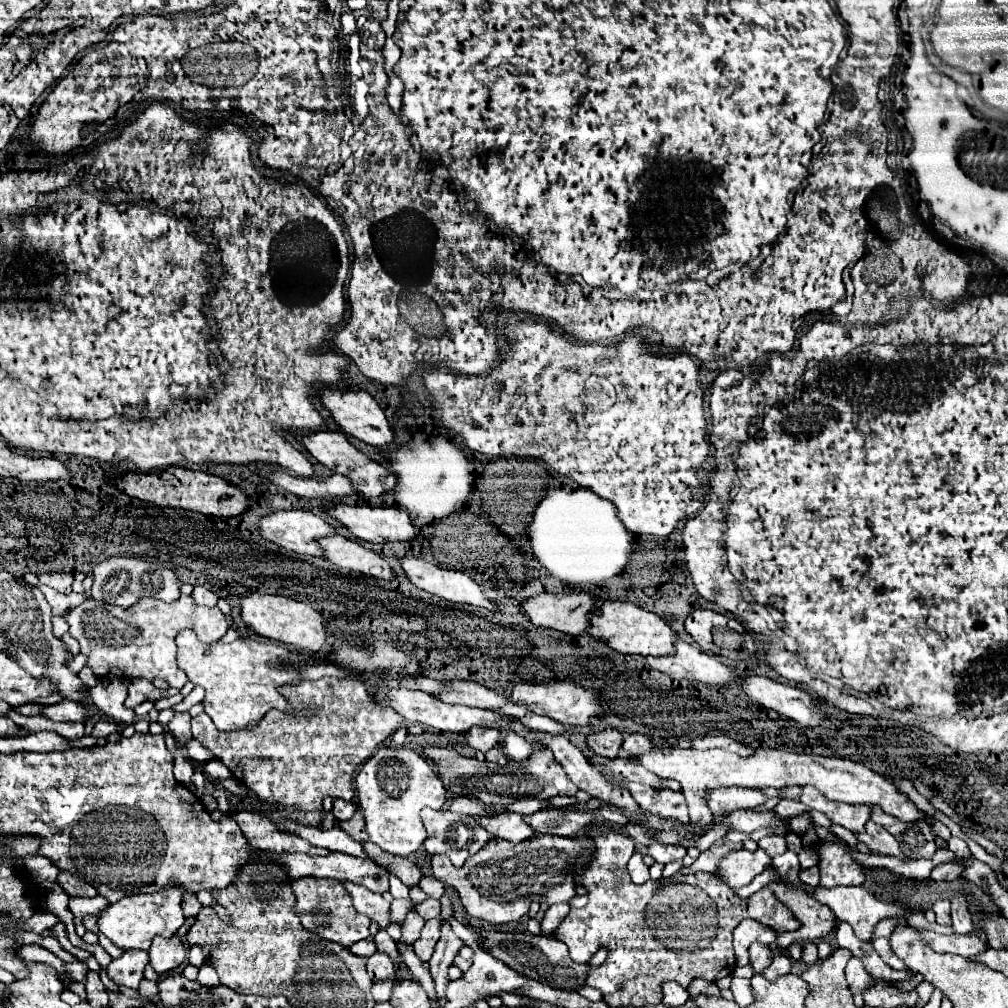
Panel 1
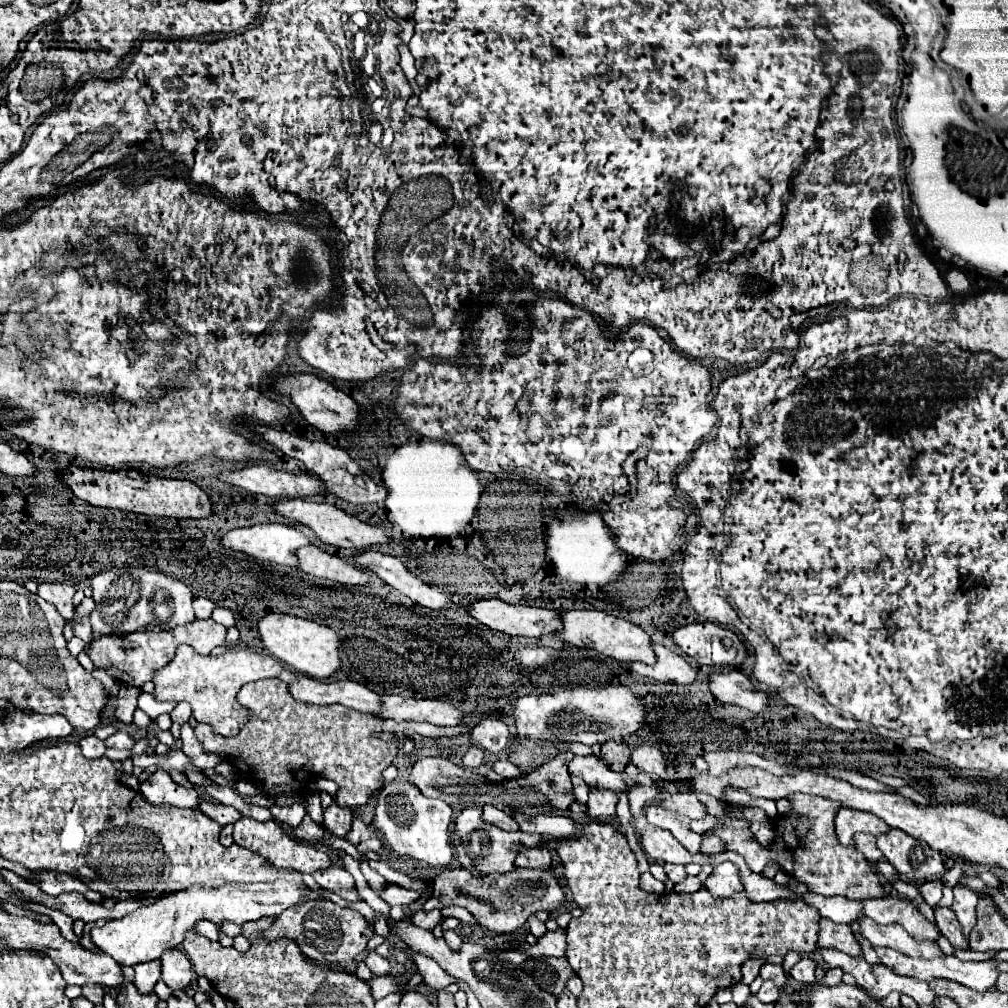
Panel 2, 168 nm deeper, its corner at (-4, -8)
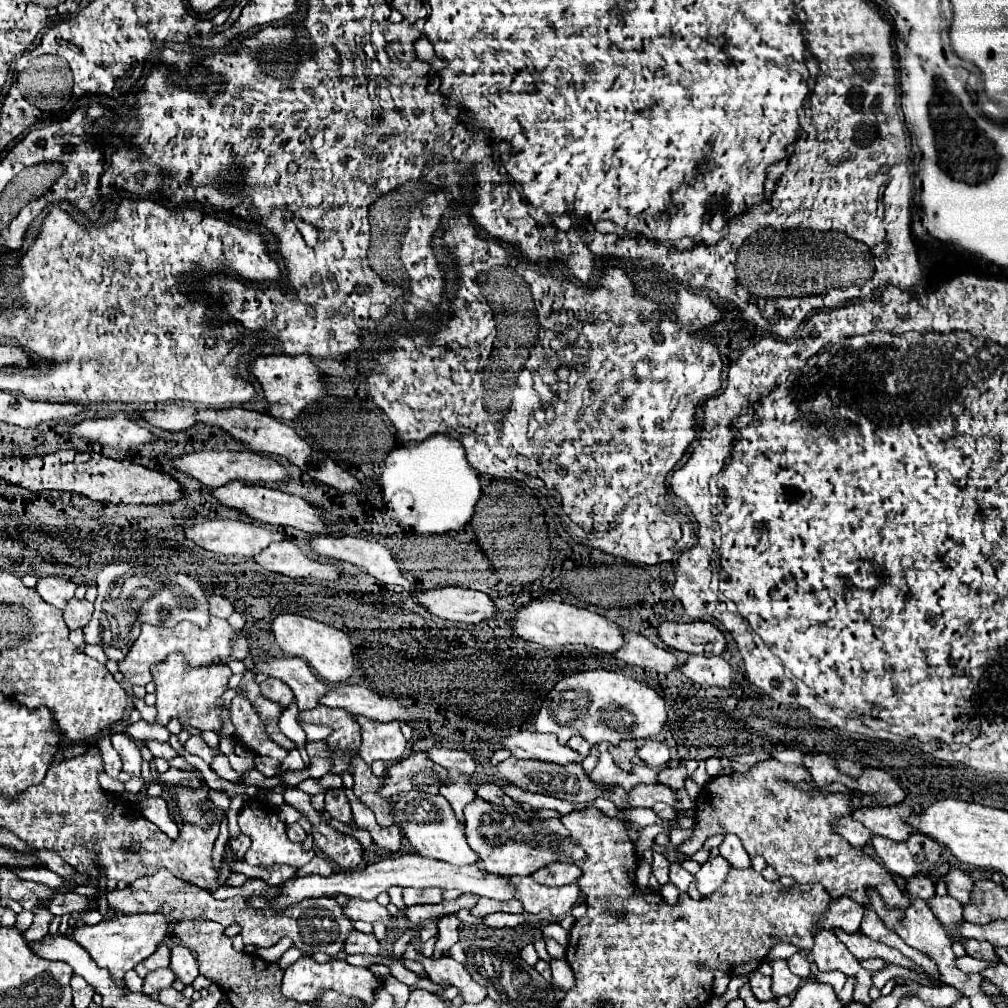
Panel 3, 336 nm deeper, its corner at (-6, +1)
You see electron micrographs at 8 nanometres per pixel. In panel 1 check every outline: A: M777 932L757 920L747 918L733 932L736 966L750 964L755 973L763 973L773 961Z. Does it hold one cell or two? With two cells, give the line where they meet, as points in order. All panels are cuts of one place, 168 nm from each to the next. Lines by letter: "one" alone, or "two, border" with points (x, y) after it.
A: two, border (772, 946), (755, 941), (747, 949), (749, 962)

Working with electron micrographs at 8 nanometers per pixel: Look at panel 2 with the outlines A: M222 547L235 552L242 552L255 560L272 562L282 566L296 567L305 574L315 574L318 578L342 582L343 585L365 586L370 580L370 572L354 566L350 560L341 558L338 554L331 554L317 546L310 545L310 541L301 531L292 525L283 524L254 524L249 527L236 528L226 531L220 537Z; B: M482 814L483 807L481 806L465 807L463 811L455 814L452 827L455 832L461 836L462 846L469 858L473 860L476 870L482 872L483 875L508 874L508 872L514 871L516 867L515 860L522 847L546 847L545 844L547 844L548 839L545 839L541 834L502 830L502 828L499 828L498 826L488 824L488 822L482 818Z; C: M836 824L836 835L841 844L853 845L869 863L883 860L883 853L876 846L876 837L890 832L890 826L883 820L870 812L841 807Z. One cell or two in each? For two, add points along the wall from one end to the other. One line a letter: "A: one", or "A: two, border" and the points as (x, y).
A: two, border (309, 545), (301, 546), (293, 554), (297, 560), (296, 566)
B: one
C: two, border (876, 836), (871, 833), (856, 832), (852, 836), (852, 844)

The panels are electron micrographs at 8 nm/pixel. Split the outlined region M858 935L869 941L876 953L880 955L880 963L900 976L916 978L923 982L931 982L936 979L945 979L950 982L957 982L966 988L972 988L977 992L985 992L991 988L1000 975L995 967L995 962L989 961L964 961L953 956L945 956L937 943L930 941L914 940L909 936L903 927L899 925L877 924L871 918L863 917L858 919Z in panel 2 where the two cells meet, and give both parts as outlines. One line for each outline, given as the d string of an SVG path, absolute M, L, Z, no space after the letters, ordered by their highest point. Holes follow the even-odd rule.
M871 918L858 919L858 935L874 948L889 947L912 958L931 959L944 956L937 943L914 940L899 925L877 924Z
M878 947L876 953L880 955L880 963L888 968L894 969L894 972L900 976L916 978L923 982L931 982L936 979L945 979L950 982L957 982L966 988L972 988L977 992L985 992L991 988L1000 975L999 970L995 967L995 962L989 961L964 961L953 956L940 956L931 959L912 958L903 955L903 953L893 950L889 947Z

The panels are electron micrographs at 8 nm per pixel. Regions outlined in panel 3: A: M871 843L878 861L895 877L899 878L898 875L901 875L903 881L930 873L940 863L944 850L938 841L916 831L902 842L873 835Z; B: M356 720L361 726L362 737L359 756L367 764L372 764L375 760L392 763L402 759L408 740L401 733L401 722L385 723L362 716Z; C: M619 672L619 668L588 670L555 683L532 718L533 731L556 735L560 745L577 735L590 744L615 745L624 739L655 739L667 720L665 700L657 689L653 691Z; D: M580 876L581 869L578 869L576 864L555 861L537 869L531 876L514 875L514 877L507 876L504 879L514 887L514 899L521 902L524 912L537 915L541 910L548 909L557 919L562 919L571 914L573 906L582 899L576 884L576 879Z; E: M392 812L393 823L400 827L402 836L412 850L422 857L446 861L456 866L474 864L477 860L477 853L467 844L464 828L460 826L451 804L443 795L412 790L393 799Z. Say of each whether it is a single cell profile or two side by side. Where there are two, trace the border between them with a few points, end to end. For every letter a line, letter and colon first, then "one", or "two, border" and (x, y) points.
A: one
B: one
C: one
D: two, border (530, 877), (540, 884), (546, 885), (575, 884)
E: one

